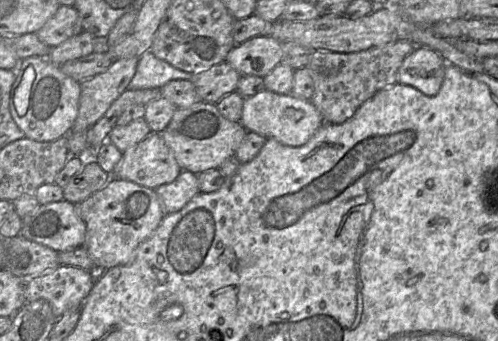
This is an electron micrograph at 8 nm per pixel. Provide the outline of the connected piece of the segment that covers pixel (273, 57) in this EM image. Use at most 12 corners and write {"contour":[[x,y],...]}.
{"contour":[[256,36],[224,62],[242,75],[264,77],[282,59],[282,43]]}

